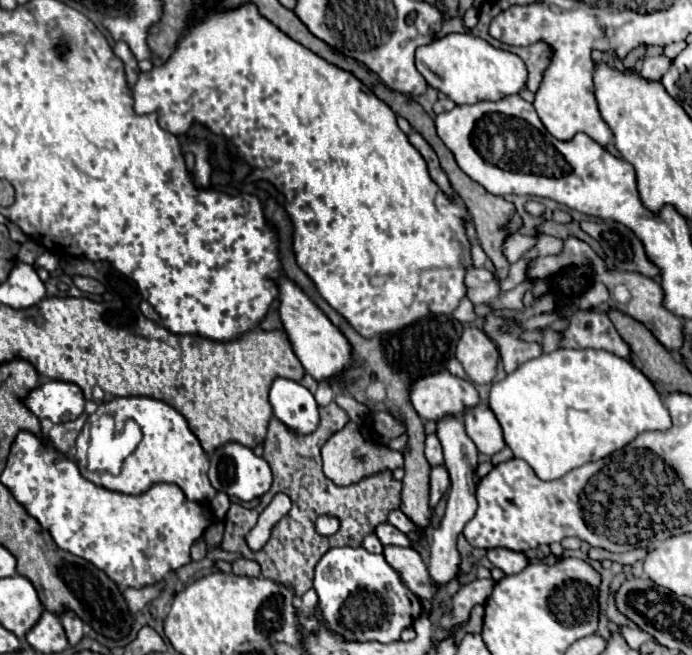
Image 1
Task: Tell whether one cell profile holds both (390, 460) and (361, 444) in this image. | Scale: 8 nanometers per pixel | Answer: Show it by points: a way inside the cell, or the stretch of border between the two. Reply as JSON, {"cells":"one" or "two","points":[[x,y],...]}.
{"cells":"one","points":[[376,452]]}

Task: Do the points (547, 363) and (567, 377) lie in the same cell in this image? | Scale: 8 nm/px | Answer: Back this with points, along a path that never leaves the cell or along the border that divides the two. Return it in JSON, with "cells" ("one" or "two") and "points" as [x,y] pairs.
{"cells":"one","points":[[561,370]]}

